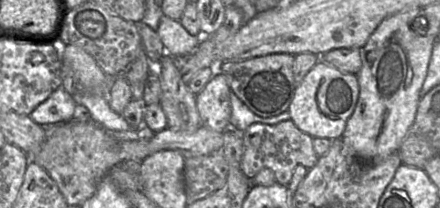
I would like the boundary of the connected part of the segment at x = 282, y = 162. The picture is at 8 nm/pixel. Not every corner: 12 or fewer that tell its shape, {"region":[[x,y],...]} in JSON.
{"region":[[291,119],[243,132],[240,168],[269,168],[287,186],[296,166],[319,157]]}

